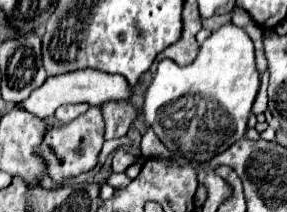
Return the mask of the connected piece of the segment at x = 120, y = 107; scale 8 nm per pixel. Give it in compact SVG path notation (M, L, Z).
M106 102L106 104L102 104L102 112L104 112L104 120L106 120L108 140L126 136L128 128L136 116L136 110L128 102Z

